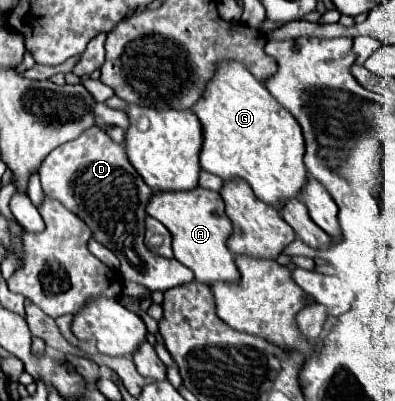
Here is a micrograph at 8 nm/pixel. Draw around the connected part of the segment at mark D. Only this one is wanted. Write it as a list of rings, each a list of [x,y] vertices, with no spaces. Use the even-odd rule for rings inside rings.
[[[91,126],[77,140],[55,148],[39,168],[45,196],[59,200],[67,210],[81,218],[93,232],[93,238],[107,246],[121,260],[121,276],[153,290],[169,290],[191,282],[193,274],[175,258],[159,258],[145,244],[143,230],[147,204],[153,190],[143,182],[139,172],[129,164],[127,150],[115,144],[99,126]]]

